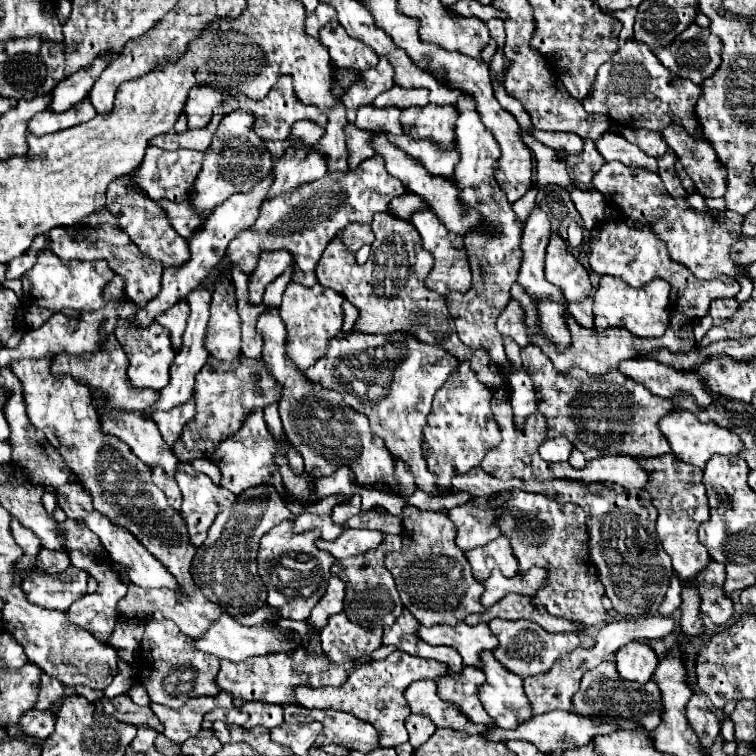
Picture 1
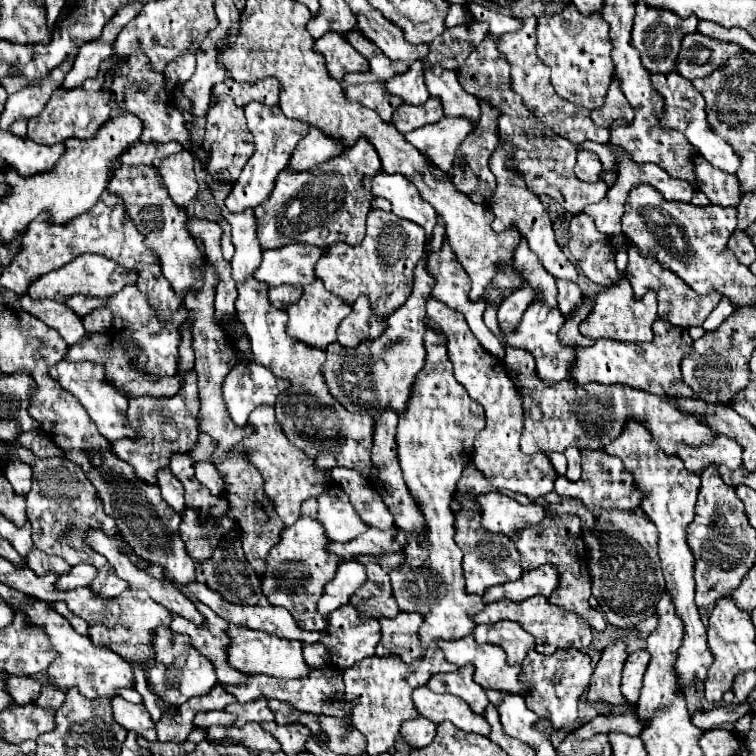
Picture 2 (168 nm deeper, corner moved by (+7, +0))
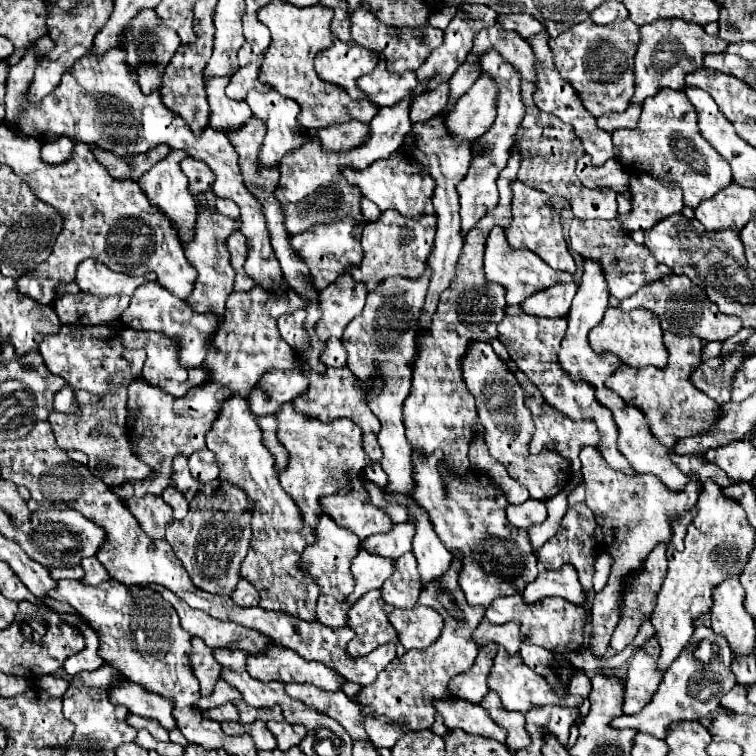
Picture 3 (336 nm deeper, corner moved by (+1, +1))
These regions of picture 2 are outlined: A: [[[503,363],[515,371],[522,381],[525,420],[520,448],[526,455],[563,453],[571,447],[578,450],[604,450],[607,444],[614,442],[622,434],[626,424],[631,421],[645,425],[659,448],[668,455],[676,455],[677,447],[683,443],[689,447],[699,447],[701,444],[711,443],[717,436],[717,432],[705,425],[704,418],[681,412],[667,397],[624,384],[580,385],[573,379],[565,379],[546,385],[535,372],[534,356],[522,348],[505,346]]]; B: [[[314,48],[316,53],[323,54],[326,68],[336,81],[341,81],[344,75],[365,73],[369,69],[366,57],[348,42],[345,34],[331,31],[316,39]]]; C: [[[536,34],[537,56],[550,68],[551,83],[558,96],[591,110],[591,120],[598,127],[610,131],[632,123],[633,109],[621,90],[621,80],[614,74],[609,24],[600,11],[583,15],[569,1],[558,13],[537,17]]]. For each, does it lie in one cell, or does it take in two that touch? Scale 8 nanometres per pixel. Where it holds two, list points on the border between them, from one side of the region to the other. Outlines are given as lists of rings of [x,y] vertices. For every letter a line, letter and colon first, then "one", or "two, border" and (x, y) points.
A: one
B: one
C: two, border (614, 74), (610, 78), (603, 102), (599, 107), (591, 111)

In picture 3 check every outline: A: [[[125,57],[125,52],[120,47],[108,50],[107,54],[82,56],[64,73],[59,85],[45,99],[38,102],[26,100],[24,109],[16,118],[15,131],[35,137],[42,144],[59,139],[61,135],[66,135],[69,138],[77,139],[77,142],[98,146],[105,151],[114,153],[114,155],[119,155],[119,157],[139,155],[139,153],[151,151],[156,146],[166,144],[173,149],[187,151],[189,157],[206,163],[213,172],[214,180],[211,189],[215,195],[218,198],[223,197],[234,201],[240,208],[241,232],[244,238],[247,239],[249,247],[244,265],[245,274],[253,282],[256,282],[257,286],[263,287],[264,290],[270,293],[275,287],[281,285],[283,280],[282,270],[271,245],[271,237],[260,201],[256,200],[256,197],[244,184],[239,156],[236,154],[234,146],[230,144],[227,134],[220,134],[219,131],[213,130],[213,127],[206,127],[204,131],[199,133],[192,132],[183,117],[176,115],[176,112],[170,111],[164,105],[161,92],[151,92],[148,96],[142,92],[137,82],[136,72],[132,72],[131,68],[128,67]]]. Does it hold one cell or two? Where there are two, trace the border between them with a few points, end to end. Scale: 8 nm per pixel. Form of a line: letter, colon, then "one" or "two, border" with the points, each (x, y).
A: one

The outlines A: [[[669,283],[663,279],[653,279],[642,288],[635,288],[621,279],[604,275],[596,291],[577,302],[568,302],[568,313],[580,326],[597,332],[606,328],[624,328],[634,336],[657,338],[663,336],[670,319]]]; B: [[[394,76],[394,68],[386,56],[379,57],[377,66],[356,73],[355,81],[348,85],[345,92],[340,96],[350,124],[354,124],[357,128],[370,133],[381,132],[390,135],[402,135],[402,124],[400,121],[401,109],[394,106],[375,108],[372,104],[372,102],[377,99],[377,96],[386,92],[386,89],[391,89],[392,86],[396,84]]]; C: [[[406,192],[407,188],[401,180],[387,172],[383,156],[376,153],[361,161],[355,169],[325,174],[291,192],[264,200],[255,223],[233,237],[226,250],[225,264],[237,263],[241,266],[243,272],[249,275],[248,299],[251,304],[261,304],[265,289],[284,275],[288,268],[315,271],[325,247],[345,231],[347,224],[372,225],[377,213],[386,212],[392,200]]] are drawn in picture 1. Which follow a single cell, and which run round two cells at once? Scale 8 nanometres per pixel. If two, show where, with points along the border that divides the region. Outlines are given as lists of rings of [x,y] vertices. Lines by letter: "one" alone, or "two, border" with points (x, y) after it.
A: two, border (592, 296), (593, 320), (590, 324), (591, 328)
B: two, border (371, 103), (363, 104), (356, 111), (354, 123)
C: two, border (296, 266), (290, 251), (272, 249), (258, 259), (249, 275)

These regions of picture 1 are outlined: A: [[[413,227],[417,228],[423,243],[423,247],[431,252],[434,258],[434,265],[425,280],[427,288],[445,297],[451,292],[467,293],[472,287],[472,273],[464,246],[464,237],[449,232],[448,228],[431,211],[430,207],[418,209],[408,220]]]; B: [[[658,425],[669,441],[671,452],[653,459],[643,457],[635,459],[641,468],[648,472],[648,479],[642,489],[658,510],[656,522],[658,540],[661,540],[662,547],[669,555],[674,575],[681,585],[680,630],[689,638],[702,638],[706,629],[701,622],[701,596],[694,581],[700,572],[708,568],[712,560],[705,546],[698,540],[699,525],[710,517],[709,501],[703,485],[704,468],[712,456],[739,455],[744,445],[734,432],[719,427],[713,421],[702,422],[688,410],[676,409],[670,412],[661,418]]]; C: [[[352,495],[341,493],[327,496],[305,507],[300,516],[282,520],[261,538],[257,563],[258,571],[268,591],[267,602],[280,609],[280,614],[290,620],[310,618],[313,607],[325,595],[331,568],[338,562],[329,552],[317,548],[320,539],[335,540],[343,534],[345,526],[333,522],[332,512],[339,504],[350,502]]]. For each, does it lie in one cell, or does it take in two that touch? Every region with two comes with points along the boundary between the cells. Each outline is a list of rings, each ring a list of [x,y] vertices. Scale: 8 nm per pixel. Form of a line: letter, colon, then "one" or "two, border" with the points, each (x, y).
A: one
B: two, border (671, 451), (686, 463), (703, 469)
C: two, border (293, 518), (293, 528), (297, 532), (314, 528), (321, 538)

